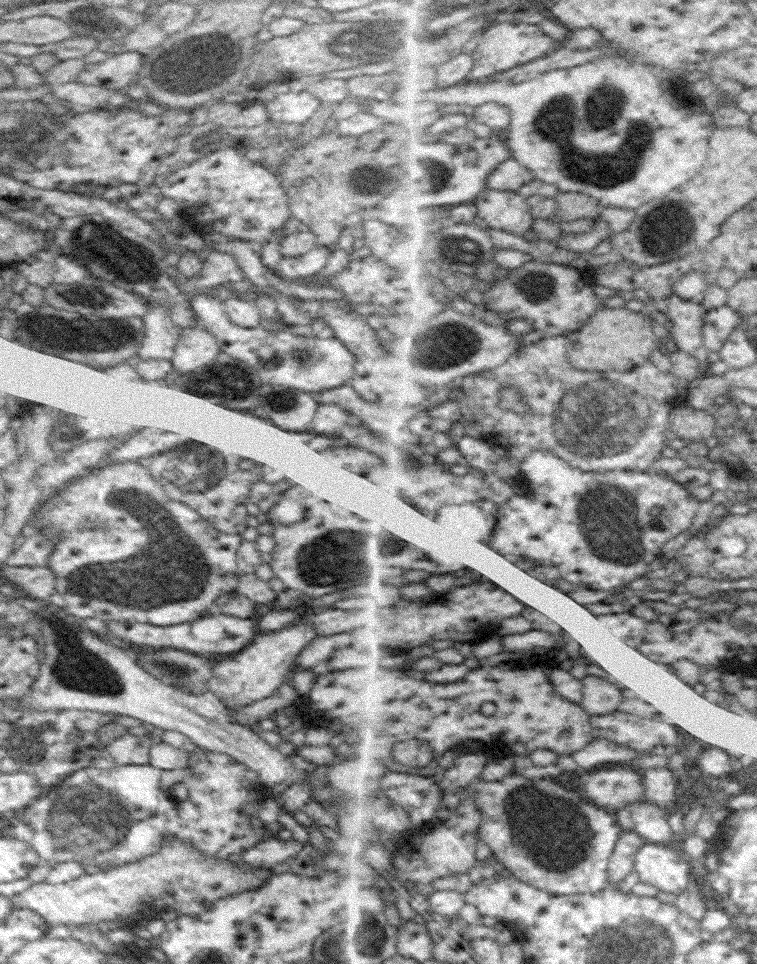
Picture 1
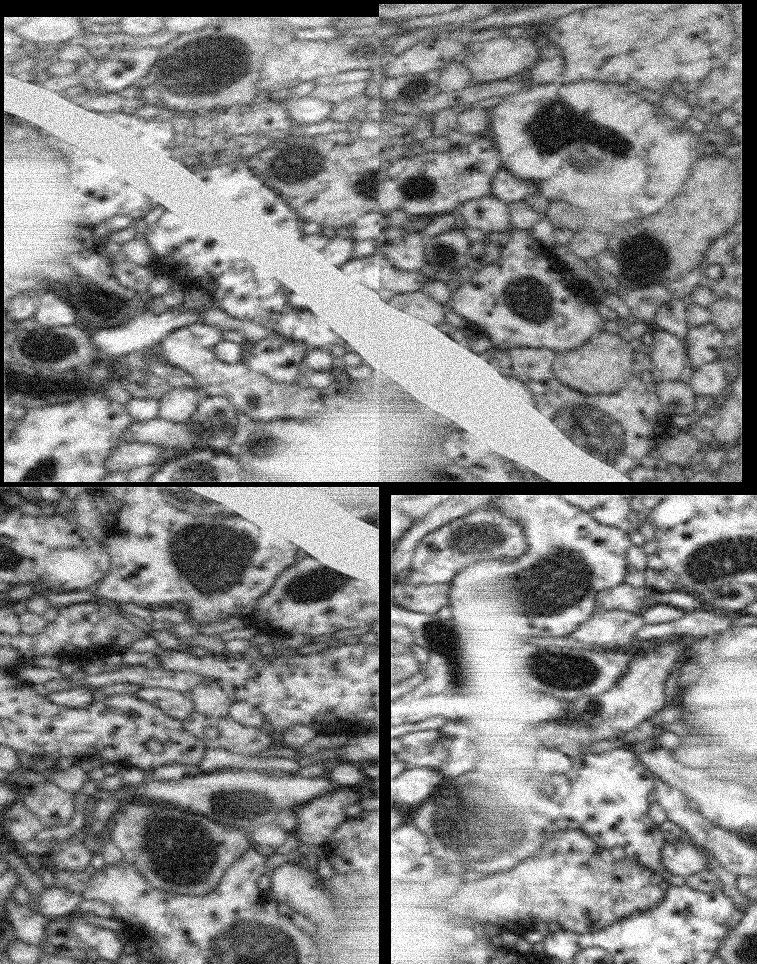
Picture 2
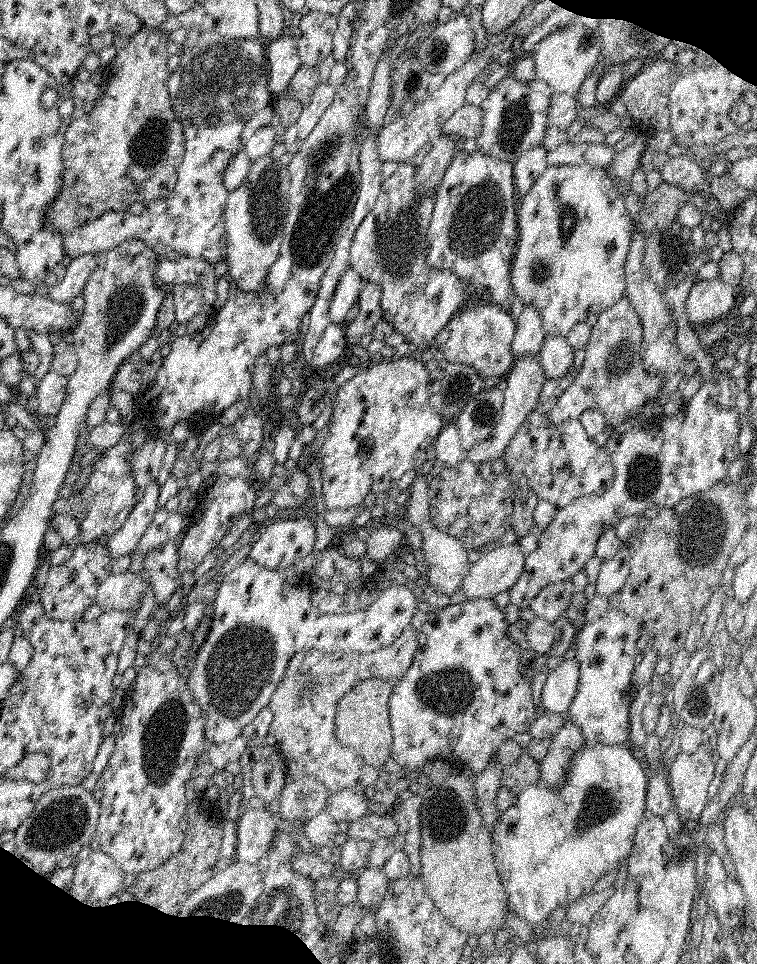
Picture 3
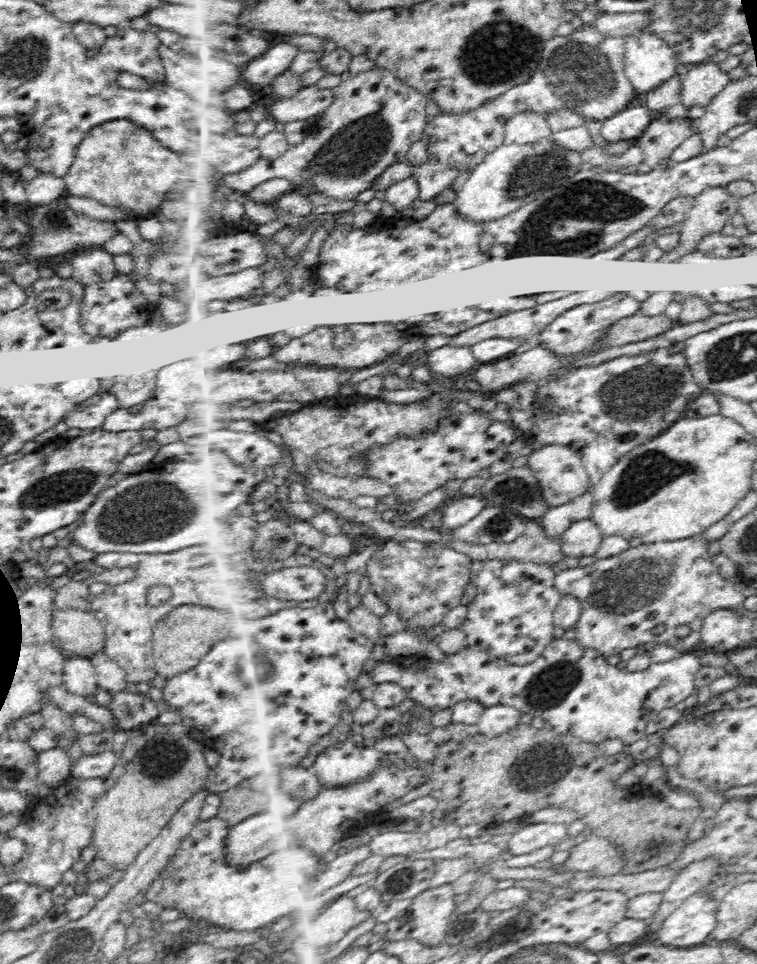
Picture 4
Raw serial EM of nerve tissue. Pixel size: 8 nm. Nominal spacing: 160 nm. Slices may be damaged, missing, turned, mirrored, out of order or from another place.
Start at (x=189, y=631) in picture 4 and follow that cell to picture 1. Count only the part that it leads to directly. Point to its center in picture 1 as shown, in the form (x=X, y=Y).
(x=616, y=340)

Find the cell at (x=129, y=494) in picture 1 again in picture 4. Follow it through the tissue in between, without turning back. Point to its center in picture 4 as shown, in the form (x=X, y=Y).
(x=579, y=329)

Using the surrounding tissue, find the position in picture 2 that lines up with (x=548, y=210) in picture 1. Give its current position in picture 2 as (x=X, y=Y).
(x=535, y=220)

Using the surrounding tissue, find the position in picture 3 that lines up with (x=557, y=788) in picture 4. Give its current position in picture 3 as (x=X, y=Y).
(x=724, y=534)

